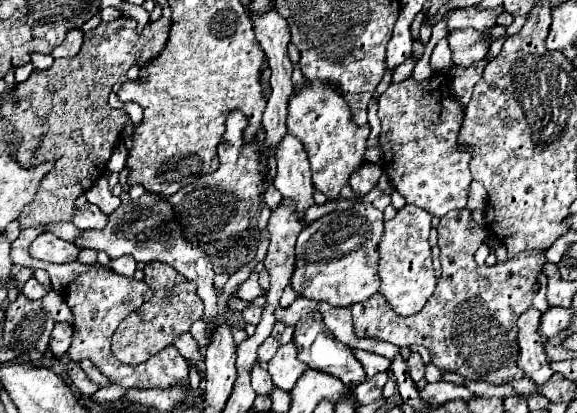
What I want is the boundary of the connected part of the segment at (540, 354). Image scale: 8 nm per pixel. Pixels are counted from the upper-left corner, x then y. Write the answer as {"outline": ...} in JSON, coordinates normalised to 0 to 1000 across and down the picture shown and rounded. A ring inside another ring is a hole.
{"outline":[[[915,746],[894,780],[898,789],[898,881],[912,910],[919,910],[929,930],[943,930],[953,920],[960,896],[953,891],[943,818],[936,809],[936,751]]]}

